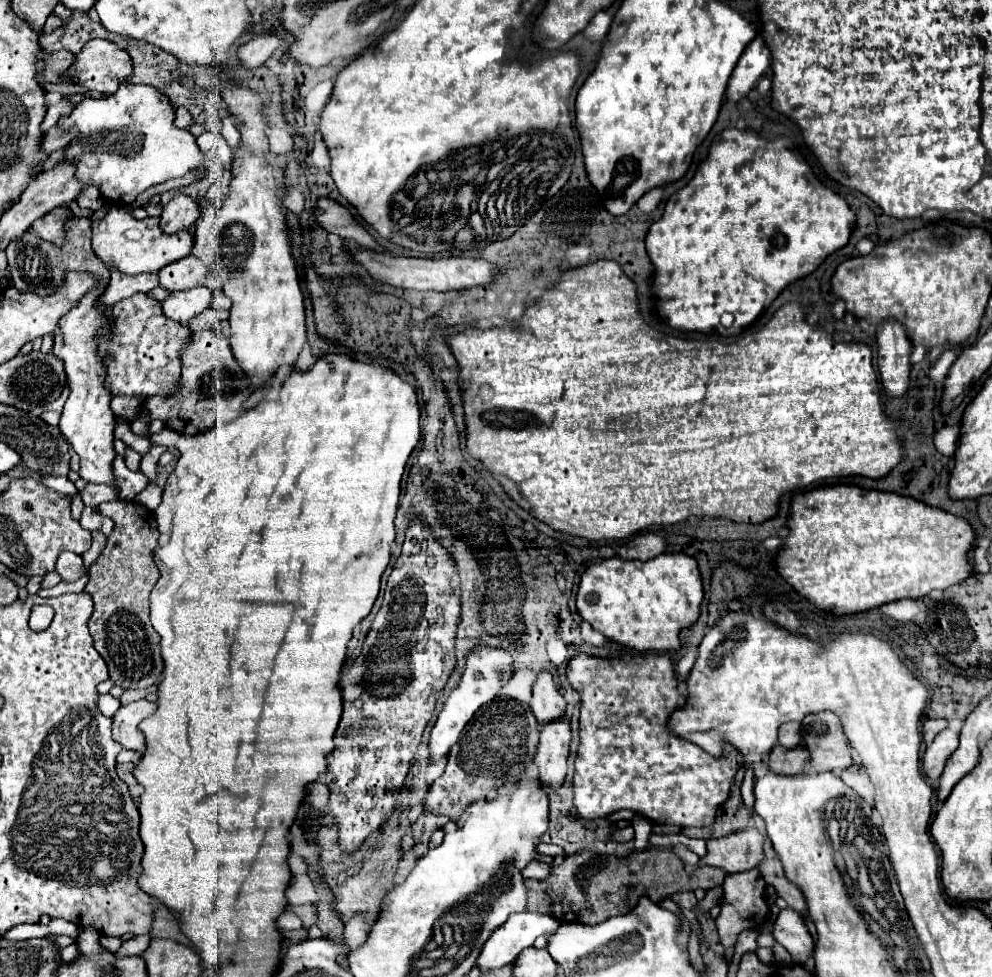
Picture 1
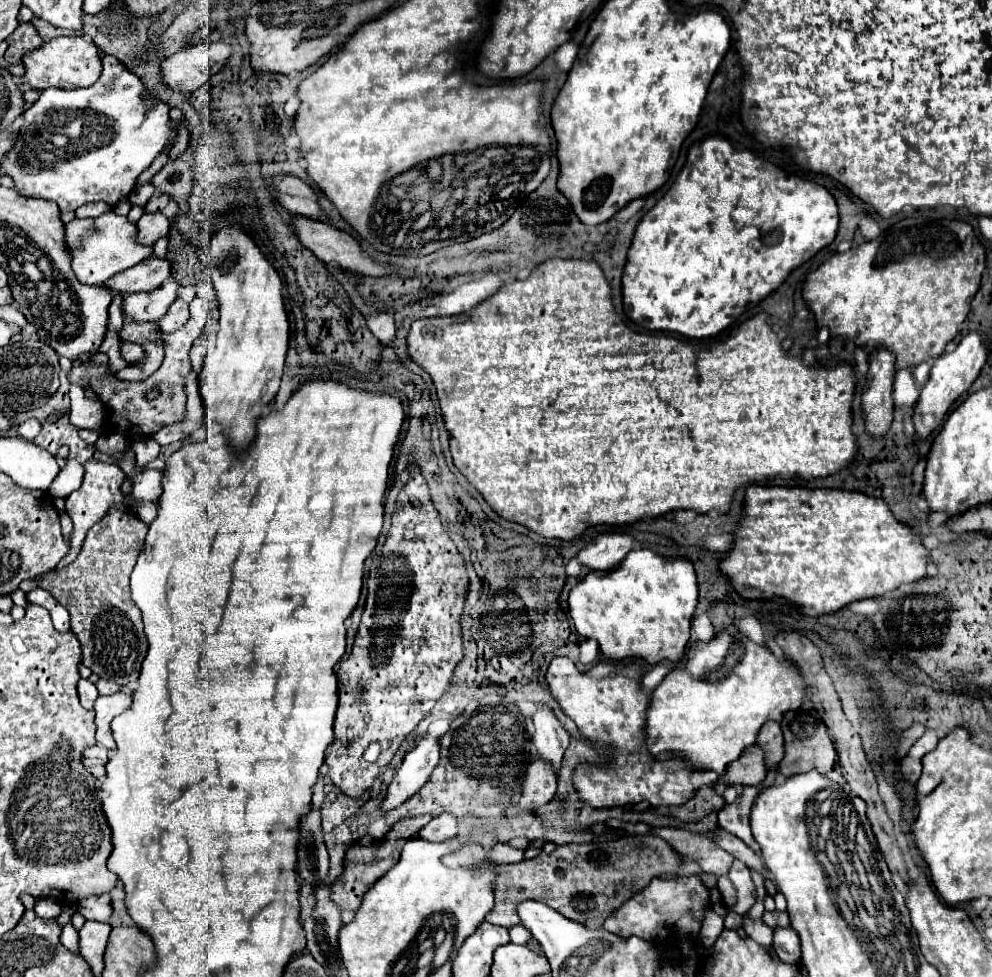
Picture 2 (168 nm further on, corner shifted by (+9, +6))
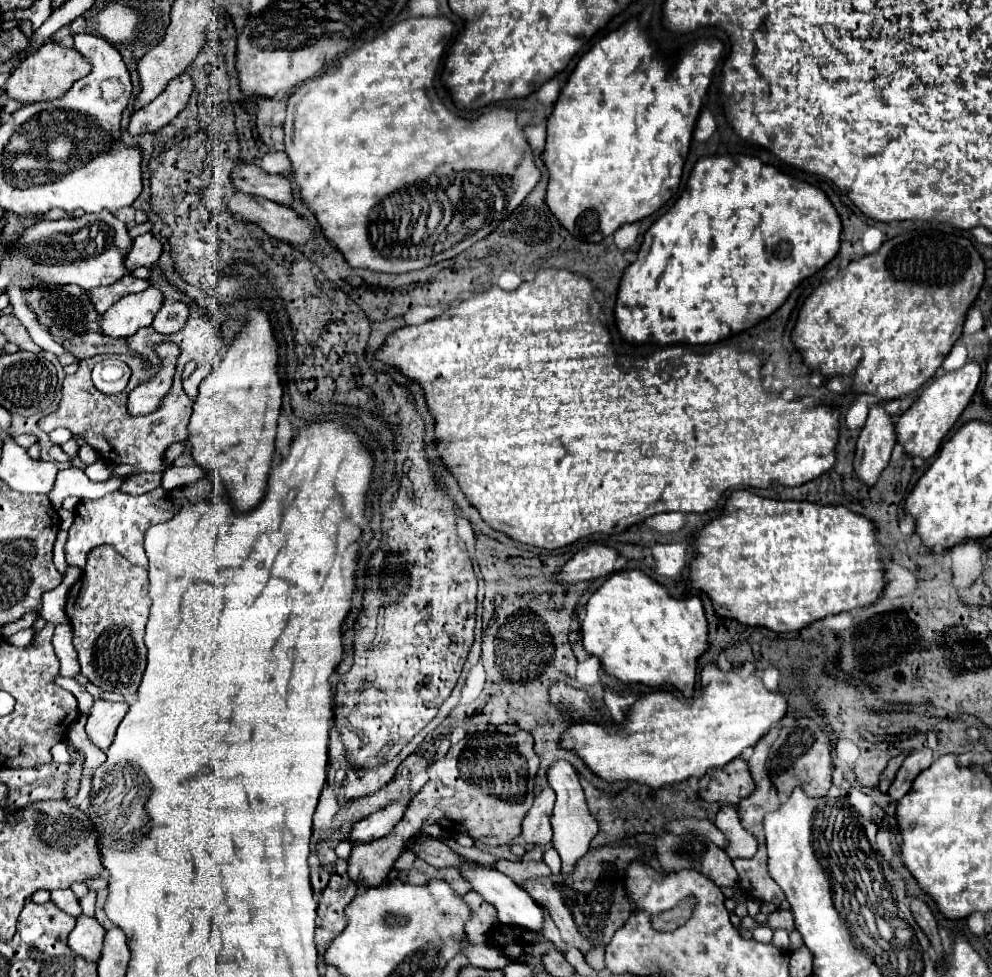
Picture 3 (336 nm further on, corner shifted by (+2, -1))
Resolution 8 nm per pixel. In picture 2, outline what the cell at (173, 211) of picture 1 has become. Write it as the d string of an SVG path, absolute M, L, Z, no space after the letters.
M156 211L156 213L144 213L136 225L138 225L138 241L142 245L154 245L160 237L168 235L172 223L166 215Z

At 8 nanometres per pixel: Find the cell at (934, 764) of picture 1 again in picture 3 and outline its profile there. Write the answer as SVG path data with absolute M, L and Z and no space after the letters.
M929 748L911 752L911 754L903 760L903 766L899 768L899 772L897 772L897 776L895 776L895 780L893 780L891 788L889 788L889 796L891 796L893 800L903 798L903 796L909 792L913 780L915 780L923 770L927 770L927 768L933 764L933 758L935 758L935 756L933 756L933 752L931 752Z

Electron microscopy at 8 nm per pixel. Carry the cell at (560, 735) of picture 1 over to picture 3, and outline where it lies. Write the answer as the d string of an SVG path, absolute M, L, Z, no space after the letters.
M547 786L543 794L535 796L535 802L523 820L521 836L527 844L545 846L551 842L553 832L551 832L549 816L553 812L553 806L555 806L555 792Z

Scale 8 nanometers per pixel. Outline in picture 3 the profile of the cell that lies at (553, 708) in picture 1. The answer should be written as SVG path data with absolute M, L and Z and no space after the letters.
M569 762L553 764L547 778L549 778L549 786L557 794L555 810L553 810L553 816L551 816L553 848L561 856L561 872L573 872L577 860L581 860L581 856L585 856L585 852L589 850L589 842L597 834L599 826L597 826L595 818L589 814L589 808L587 808L587 802L585 802L585 796L583 796L583 788L579 784L579 776Z

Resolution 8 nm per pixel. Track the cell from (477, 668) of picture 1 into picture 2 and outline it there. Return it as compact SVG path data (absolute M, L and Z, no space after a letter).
M428 733L422 741L412 749L406 757L402 767L398 769L394 781L388 787L384 809L394 809L410 799L430 777L434 767L440 761L440 737Z

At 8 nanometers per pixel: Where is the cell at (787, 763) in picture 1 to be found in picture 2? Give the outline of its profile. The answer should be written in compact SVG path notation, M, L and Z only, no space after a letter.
M758 745L748 747L742 757L734 763L728 765L726 775L720 777L722 783L726 785L760 785L766 777L768 769L766 769L766 755L762 753L762 749Z

